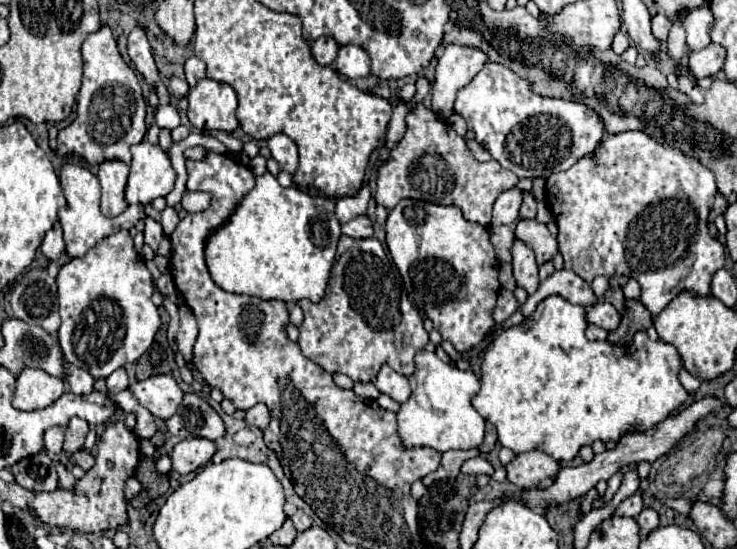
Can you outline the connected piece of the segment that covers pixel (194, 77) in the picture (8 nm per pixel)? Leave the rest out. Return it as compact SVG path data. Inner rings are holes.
M192 56L192 58L186 60L184 70L186 70L186 80L188 80L190 88L194 88L198 80L206 78L206 64L200 58L196 58L196 56Z

